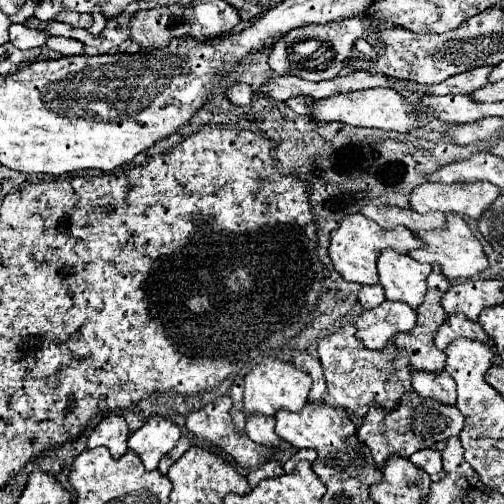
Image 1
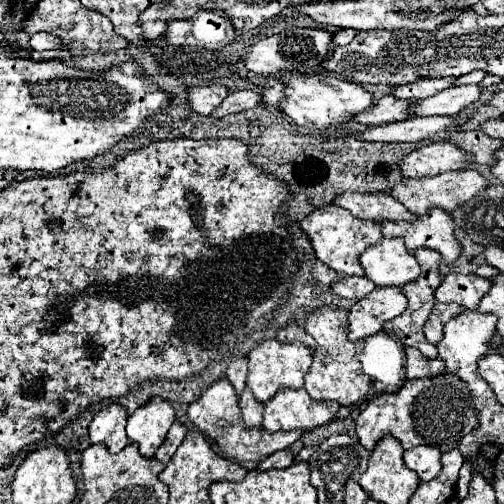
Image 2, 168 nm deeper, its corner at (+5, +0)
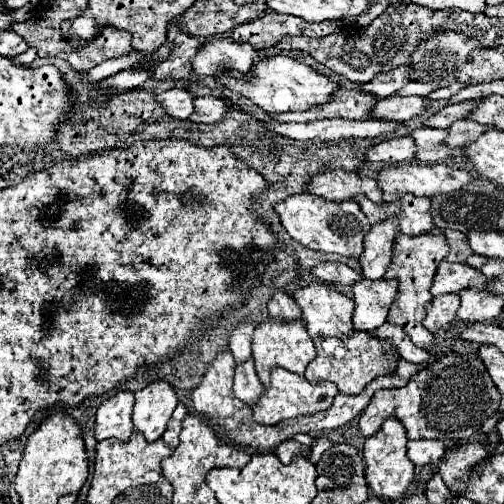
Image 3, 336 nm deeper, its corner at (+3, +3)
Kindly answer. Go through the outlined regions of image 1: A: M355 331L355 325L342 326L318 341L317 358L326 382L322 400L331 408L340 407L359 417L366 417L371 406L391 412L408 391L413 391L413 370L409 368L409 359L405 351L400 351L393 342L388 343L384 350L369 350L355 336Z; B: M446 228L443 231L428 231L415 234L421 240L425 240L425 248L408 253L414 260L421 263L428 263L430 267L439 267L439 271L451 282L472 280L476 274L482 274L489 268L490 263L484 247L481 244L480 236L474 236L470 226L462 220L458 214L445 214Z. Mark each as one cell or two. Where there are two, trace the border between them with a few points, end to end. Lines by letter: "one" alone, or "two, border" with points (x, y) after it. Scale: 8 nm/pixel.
A: one
B: one

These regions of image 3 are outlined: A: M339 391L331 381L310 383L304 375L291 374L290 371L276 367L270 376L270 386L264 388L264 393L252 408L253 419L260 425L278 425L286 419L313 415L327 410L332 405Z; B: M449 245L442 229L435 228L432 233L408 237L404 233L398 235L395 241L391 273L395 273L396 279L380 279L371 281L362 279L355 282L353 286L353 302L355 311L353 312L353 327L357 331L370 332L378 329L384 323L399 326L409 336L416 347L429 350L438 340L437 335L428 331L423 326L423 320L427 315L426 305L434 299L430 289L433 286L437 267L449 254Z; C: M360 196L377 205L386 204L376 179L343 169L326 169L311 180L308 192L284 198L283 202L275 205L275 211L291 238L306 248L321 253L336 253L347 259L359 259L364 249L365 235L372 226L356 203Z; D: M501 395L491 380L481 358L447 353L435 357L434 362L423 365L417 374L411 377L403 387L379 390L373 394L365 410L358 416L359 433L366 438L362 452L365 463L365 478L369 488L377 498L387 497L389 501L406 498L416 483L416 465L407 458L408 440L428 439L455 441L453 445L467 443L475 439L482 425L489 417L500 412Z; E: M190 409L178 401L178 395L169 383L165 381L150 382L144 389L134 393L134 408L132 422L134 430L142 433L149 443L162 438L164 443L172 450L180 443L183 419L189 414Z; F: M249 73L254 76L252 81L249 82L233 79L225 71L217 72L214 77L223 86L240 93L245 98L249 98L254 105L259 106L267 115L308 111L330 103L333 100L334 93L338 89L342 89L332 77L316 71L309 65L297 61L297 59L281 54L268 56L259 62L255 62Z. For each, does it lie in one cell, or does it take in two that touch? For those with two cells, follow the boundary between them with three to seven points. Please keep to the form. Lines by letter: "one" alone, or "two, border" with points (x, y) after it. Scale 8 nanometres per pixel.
A: one
B: two, border (397, 280), (398, 290), (395, 300), (390, 305), (390, 309), (386, 314), (386, 321)
C: two, border (307, 192), (313, 192), (334, 201), (355, 200)
D: two, border (366, 438), (378, 431), (387, 418), (392, 417), (405, 429), (408, 439)
E: two, border (178, 401), (168, 418), (162, 437)
F: one

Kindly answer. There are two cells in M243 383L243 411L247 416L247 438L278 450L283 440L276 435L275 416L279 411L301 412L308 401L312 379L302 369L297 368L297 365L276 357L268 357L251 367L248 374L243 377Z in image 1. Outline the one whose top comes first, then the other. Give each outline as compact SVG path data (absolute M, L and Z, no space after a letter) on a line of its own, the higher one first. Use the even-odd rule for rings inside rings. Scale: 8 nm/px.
M268 357L254 364L243 377L243 411L247 417L254 415L277 416L279 411L301 412L312 387L312 379L293 363Z
M264 415L247 417L247 438L250 438L253 442L257 442L257 444L278 450L283 440L276 435L275 426L275 417Z

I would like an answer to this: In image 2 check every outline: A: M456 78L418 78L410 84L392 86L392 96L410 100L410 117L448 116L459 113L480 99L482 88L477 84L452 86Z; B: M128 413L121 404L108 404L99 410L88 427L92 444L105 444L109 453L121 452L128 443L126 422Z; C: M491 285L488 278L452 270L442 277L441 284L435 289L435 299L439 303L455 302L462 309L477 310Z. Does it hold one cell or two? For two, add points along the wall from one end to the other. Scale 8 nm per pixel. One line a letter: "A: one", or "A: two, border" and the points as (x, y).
A: two, border (452, 86), (441, 89), (429, 97), (417, 98), (412, 101)
B: one
C: one

